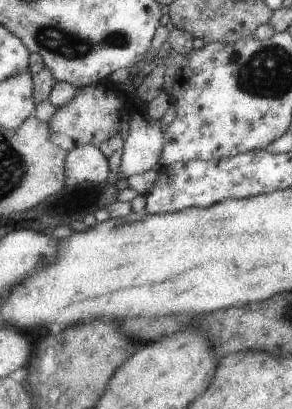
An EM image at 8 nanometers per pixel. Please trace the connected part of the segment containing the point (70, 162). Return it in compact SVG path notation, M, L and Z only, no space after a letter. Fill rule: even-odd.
M84 145L68 152L65 158L65 176L69 182L104 182L111 180L109 160L94 145Z

